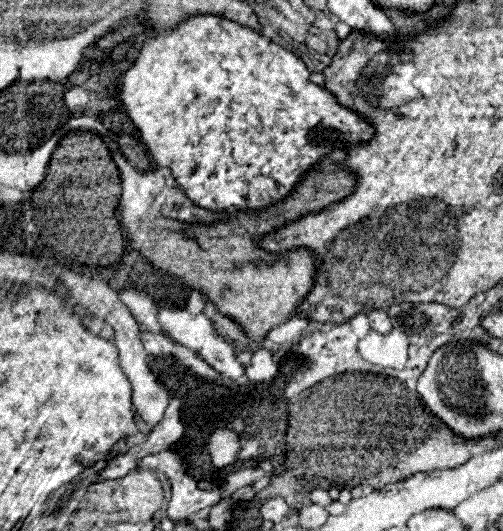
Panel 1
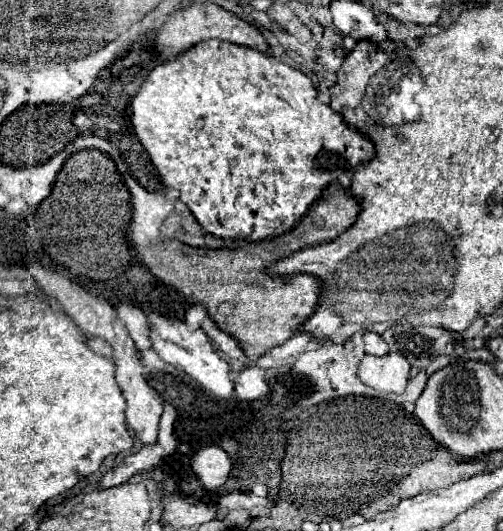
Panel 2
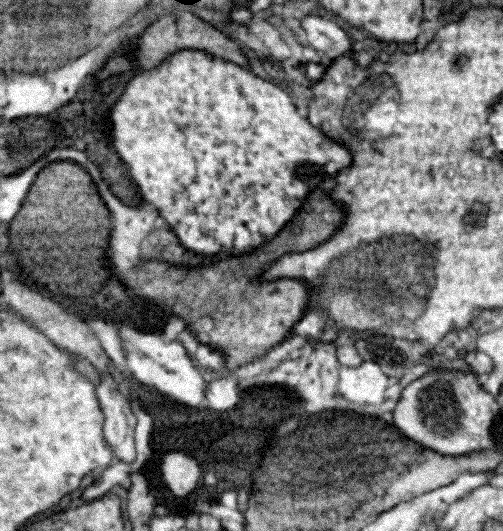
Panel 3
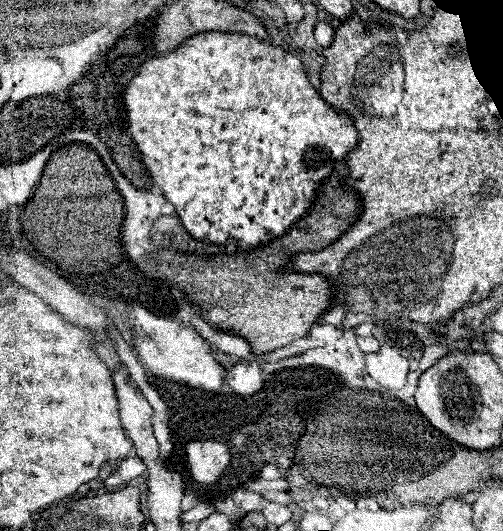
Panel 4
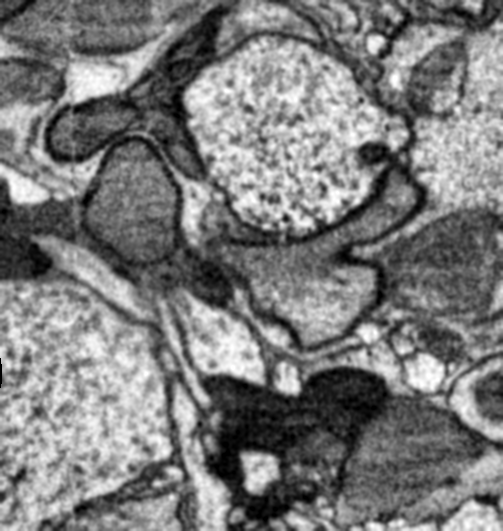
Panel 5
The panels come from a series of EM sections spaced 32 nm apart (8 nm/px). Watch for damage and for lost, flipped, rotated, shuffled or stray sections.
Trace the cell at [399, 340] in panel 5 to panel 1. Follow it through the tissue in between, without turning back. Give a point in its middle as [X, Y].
[380, 321]

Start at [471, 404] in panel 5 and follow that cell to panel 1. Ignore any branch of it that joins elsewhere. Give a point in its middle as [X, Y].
[471, 391]

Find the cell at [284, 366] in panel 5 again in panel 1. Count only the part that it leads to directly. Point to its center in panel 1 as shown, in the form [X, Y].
[263, 369]

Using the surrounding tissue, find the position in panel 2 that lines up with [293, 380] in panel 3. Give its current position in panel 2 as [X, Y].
[317, 368]

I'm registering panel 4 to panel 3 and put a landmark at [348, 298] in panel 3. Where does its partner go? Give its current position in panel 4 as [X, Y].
[363, 290]

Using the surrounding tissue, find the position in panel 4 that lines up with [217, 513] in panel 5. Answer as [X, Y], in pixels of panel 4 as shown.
[172, 505]

